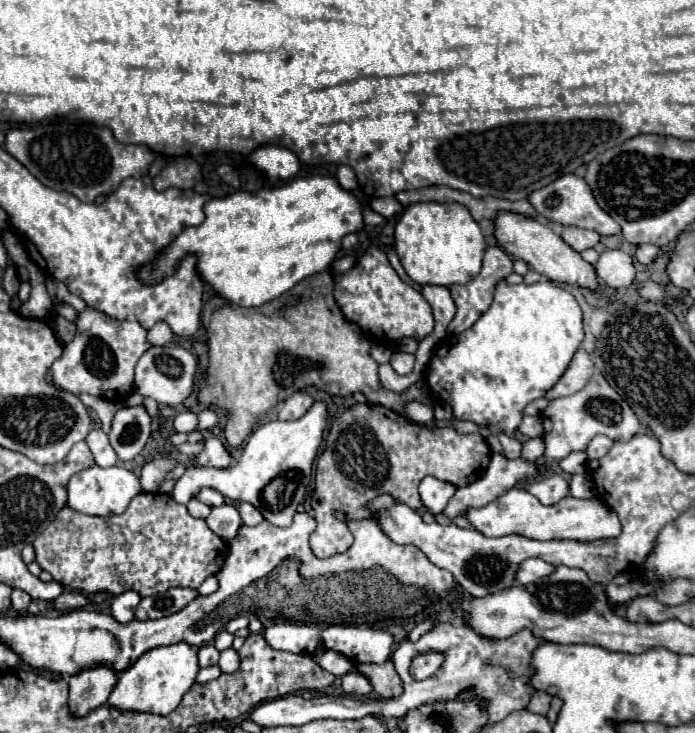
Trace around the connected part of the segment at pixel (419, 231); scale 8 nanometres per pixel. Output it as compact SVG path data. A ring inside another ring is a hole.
M413 203L395 225L395 251L407 275L419 285L469 283L479 271L485 253L485 237L471 217L469 209L459 203Z

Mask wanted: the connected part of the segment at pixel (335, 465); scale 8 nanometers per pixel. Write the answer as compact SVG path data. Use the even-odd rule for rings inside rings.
M357 403L349 407L333 421L325 439L325 451L317 459L315 491L311 497L317 529L309 539L313 555L325 559L345 553L353 545L347 521L373 519L375 513L367 503L377 495L387 493L395 501L419 511L423 503L417 487L425 475L433 475L435 479L447 481L455 487L465 487L483 477L489 459L491 449L481 433L463 435L453 427L441 427L433 433L431 429L413 423L383 405ZM335 511L341 511L347 521L335 519Z

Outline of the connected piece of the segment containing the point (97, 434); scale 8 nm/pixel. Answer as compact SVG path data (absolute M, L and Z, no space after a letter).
M95 427L89 435L87 435L87 445L95 457L95 463L99 467L111 467L117 463L117 453L113 451L111 443L109 443L109 437L99 429Z

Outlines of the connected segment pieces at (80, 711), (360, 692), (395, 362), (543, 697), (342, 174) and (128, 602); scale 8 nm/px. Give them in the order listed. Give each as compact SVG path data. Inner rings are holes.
M107 667L85 669L69 677L69 713L85 717L93 709L107 703L109 693L117 683L117 673Z
M351 671L351 673L343 675L343 691L353 697L365 697L365 695L371 695L373 687L361 673Z
M393 353L391 367L395 369L397 375L409 375L415 367L415 355L411 355L411 353Z
M535 691L533 697L531 697L531 701L529 701L529 705L527 705L527 711L545 715L545 711L549 709L549 701L551 701L551 697L549 697L547 693L543 693L543 691Z
M341 165L341 167L337 169L335 179L337 179L337 183L339 183L343 189L347 189L347 191L353 191L353 189L357 189L357 187L359 187L359 185L357 185L357 179L355 179L355 173L353 173L353 169L351 169L351 167L345 167L345 165Z
M125 591L121 595L117 595L111 603L111 615L119 621L119 623L129 623L135 617L135 609L139 605L141 597L135 591Z

